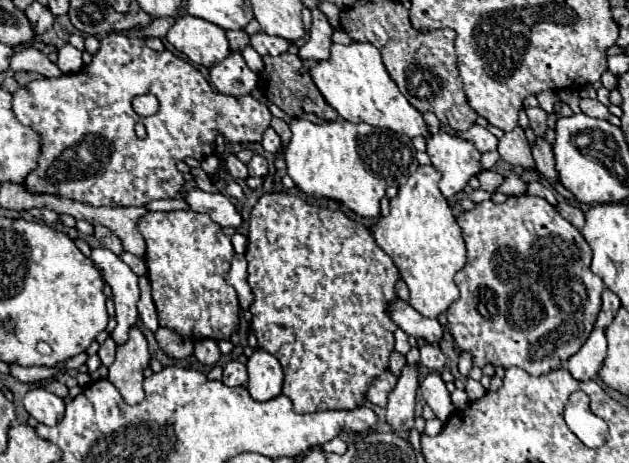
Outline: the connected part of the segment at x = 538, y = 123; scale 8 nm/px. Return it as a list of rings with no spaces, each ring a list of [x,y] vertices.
[[[528,107],[526,109],[526,115],[530,119],[530,127],[536,133],[536,137],[544,137],[546,135],[546,129],[548,129],[548,125],[546,125],[548,115],[544,113],[544,109],[542,107]]]

